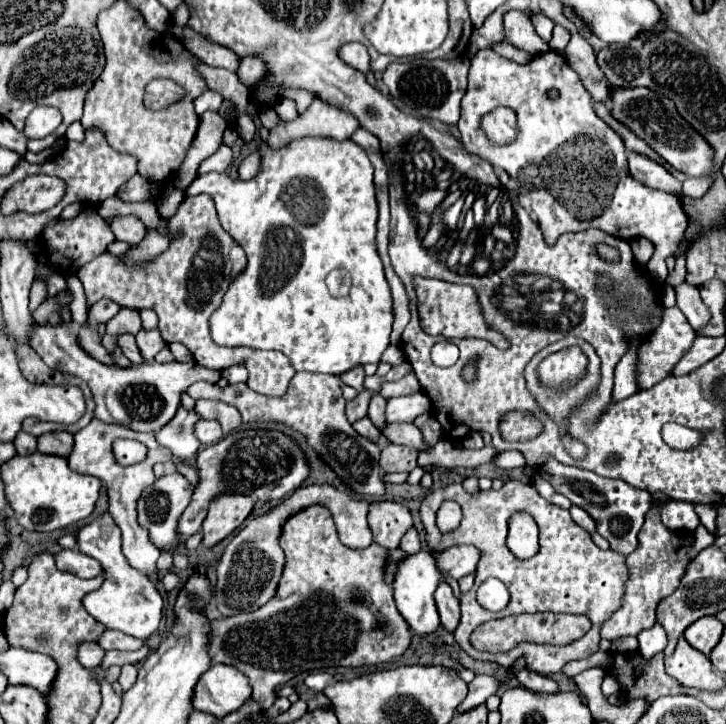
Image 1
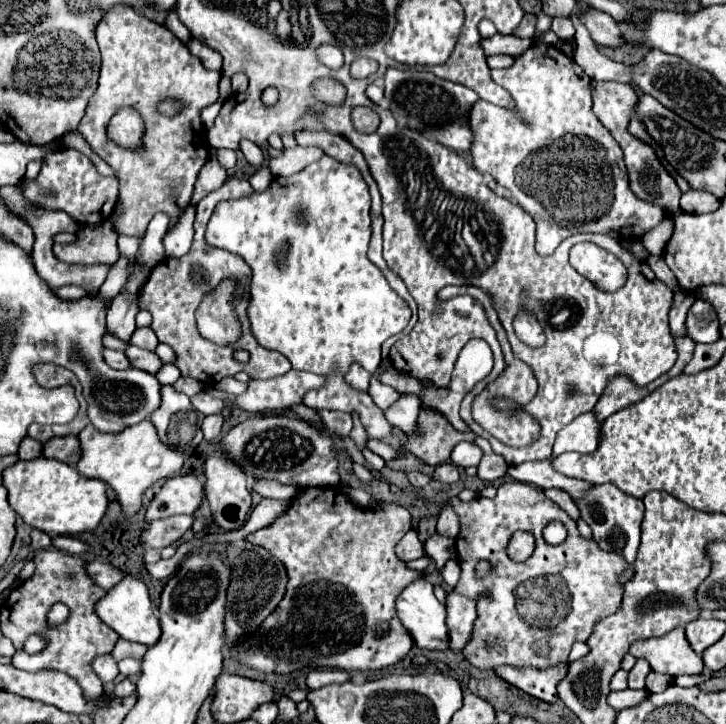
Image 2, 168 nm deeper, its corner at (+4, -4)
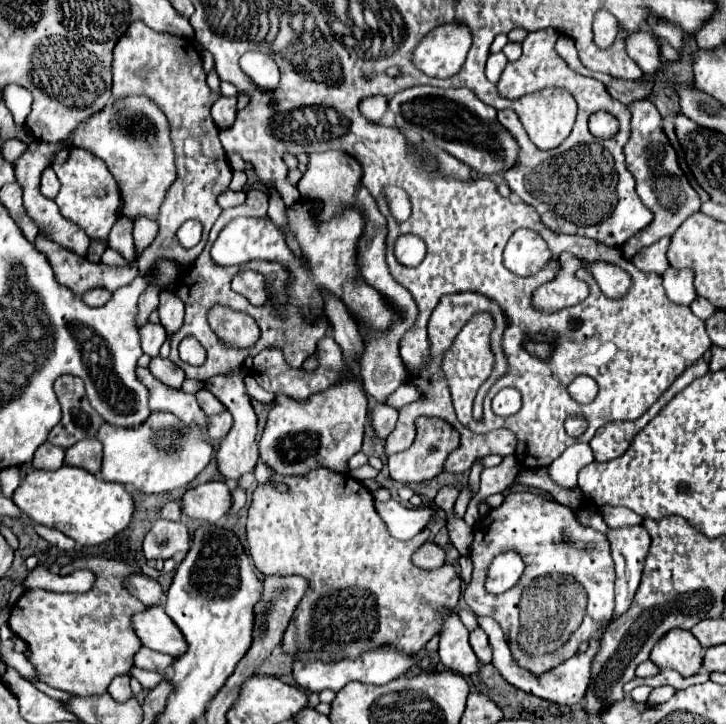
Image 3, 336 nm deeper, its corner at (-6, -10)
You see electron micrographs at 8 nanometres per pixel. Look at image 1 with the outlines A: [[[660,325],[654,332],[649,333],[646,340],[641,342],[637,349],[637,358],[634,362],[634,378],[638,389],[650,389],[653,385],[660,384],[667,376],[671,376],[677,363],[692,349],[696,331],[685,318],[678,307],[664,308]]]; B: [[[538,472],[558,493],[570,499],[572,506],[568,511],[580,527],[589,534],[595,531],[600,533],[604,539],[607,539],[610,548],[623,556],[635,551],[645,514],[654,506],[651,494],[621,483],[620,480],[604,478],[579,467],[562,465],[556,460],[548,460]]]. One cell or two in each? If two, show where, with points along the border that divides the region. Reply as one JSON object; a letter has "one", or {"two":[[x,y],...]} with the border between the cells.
{"A":"one","B":{"two":[[572,505],[576,504],[593,519],[596,530]]}}

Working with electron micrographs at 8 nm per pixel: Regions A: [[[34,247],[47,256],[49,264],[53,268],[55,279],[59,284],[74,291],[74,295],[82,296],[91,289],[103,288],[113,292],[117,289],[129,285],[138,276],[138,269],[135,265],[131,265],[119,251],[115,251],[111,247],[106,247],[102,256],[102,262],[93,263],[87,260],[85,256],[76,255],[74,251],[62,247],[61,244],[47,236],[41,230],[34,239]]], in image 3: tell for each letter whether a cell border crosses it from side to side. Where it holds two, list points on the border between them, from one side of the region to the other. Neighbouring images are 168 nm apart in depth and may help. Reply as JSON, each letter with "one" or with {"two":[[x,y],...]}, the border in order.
{"A":{"two":[[102,263],[116,265],[130,265]]}}

